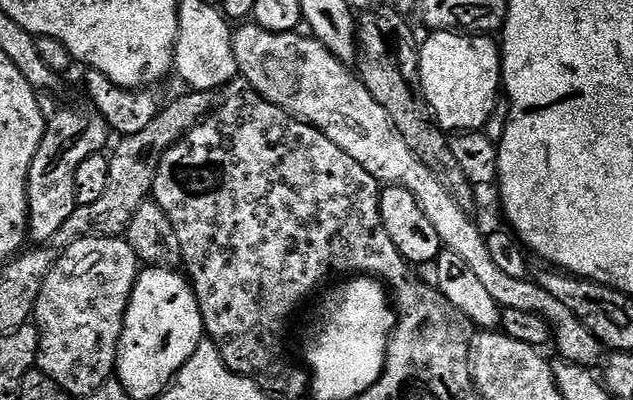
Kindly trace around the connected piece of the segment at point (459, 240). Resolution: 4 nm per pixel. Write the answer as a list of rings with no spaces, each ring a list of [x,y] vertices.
[[[255,23],[242,24],[233,34],[233,50],[235,51],[238,74],[244,77],[247,83],[251,83],[251,87],[255,91],[259,91],[259,95],[263,95],[263,99],[267,99],[267,103],[287,111],[292,117],[303,123],[315,127],[320,133],[327,135],[327,139],[331,139],[331,143],[335,143],[335,147],[343,147],[343,151],[347,151],[347,155],[351,155],[351,159],[355,159],[355,163],[359,163],[359,167],[363,167],[363,171],[370,173],[382,186],[398,185],[409,191],[415,197],[415,203],[419,203],[419,207],[423,207],[423,215],[427,215],[427,220],[435,227],[442,246],[448,252],[460,255],[471,266],[471,272],[474,273],[475,279],[480,280],[481,286],[490,293],[491,299],[495,299],[498,307],[534,313],[549,324],[551,341],[554,346],[557,344],[556,356],[560,360],[584,367],[594,367],[593,365],[597,364],[600,366],[603,361],[601,341],[595,339],[595,335],[591,335],[591,331],[587,331],[587,327],[583,323],[579,323],[579,319],[575,319],[575,315],[571,315],[571,311],[567,311],[567,307],[563,307],[563,303],[559,303],[559,299],[554,299],[547,291],[543,291],[543,287],[537,284],[536,280],[511,279],[509,275],[499,271],[499,267],[495,267],[495,263],[491,263],[491,255],[487,255],[486,234],[481,233],[480,227],[472,221],[474,218],[459,207],[459,203],[443,187],[443,183],[439,183],[439,179],[435,179],[435,175],[431,175],[431,171],[427,171],[427,167],[423,167],[423,163],[413,154],[411,147],[407,147],[407,143],[403,143],[403,139],[395,131],[391,119],[387,119],[387,111],[383,111],[383,107],[379,107],[379,103],[375,103],[371,91],[367,91],[367,87],[361,82],[356,72],[335,59],[331,55],[331,51],[327,51],[327,47],[323,47],[323,43],[319,43],[316,37],[312,35],[300,37],[299,34],[300,32],[297,31],[271,33]]]

